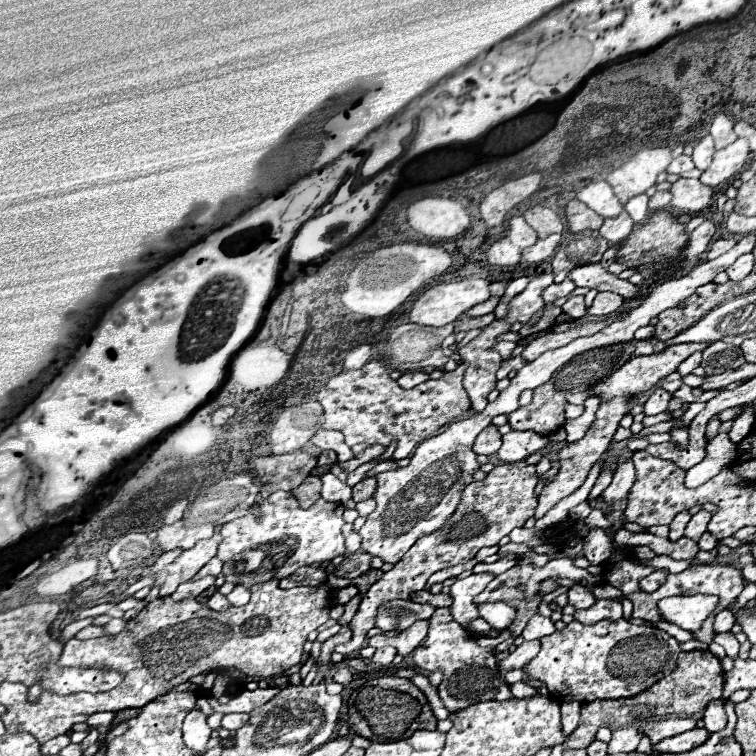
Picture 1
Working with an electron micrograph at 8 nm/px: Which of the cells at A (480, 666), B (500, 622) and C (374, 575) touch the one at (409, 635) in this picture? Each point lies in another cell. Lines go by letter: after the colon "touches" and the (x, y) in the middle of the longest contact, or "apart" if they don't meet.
A: touches (423, 639)
B: apart
C: apart

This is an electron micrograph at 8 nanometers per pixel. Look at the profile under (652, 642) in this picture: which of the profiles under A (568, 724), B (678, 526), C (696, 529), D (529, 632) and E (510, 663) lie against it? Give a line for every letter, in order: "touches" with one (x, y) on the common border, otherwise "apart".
A: touches (571, 701)
B: apart
C: apart
D: touches (549, 634)
E: touches (536, 654)

